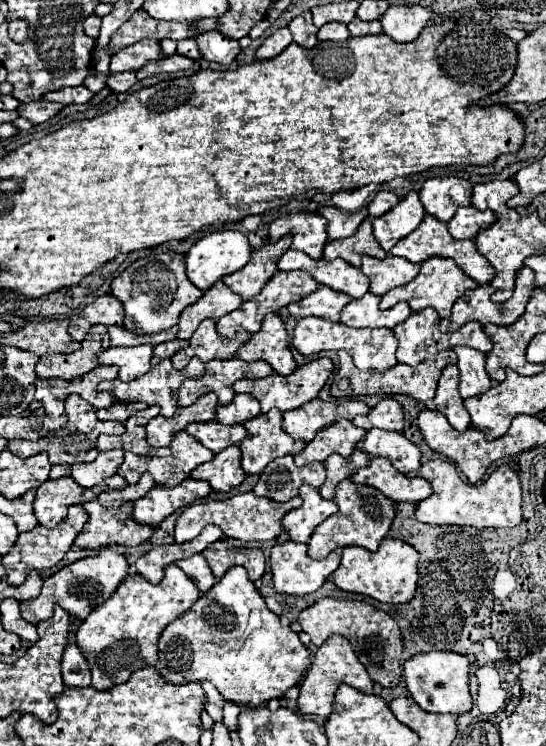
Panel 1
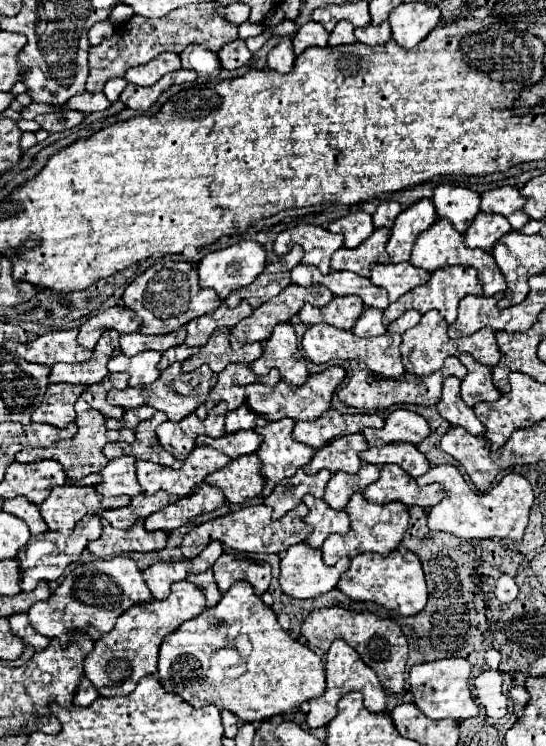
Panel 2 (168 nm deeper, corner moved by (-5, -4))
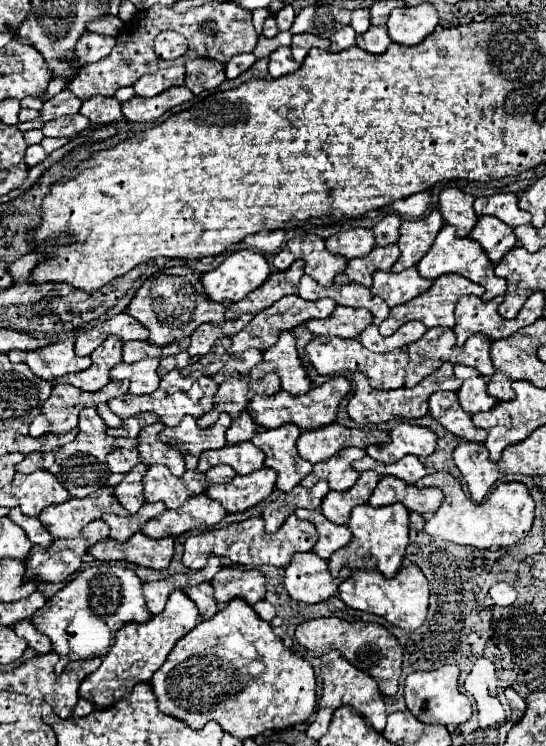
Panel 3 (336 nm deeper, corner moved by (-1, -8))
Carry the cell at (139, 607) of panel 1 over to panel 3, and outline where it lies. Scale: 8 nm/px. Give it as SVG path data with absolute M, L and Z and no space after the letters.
M173 591L161 615L151 617L149 623L129 623L115 633L115 645L103 657L101 667L83 679L79 685L79 697L95 703L97 709L115 705L119 699L129 695L137 683L149 681L153 673L165 663L169 651L175 647L175 641L189 633L197 623L199 611L193 601L183 591Z

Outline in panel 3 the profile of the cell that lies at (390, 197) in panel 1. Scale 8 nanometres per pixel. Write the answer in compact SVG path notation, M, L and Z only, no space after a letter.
M387 215L387 217L383 217L383 219L373 227L377 245L379 245L379 247L385 247L385 245L397 243L397 239L399 239L399 227L401 227L401 217L399 217L399 215Z

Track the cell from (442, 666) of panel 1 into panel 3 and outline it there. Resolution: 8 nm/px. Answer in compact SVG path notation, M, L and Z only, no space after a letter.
M443 665L435 671L417 671L407 675L405 679L405 703L407 709L421 721L421 723L439 723L439 725L459 725L469 721L473 709L471 701L463 697L457 687L459 669L455 665Z

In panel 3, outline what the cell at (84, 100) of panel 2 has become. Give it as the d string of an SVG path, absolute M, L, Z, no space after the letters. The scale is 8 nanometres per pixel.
M95 95L95 97L87 99L79 113L85 115L93 125L115 123L123 117L121 103L115 97L103 97L103 95Z

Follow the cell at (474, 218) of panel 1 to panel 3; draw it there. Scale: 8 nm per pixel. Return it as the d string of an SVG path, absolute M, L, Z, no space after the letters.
M489 215L479 217L475 229L471 231L471 239L485 249L487 257L493 263L499 263L501 257L517 245L517 237L513 229L503 221L499 221L497 217L489 217Z

